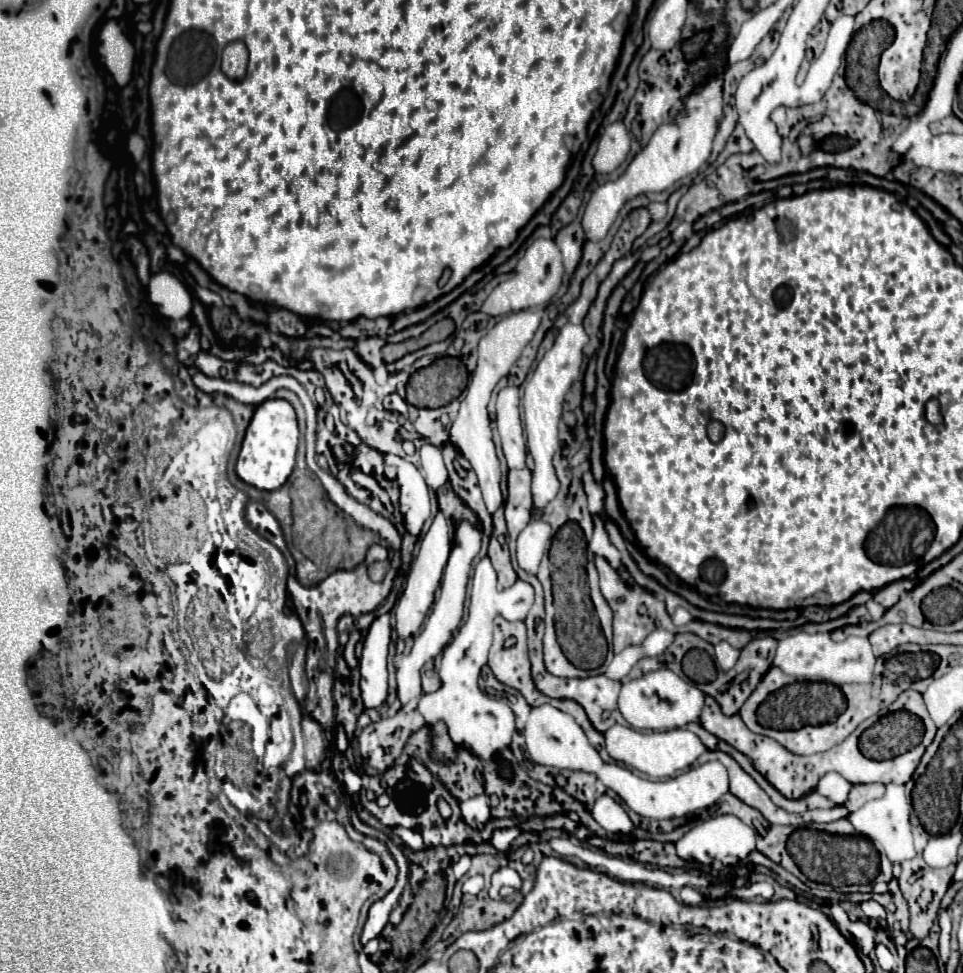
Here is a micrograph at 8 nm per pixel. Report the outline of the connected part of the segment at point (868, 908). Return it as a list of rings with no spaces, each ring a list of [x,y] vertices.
[[[868,900],[860,904],[861,909],[869,920],[885,920],[887,913],[882,905],[874,900]]]

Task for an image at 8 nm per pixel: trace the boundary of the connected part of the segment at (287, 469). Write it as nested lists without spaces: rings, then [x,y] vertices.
[[[285,399],[263,401],[261,405],[257,405],[253,419],[247,427],[243,447],[241,447],[241,453],[237,459],[237,475],[245,483],[249,483],[257,489],[273,491],[273,489],[281,487],[293,471],[297,443],[299,443],[299,429],[297,429],[295,409],[291,407],[291,403]]]

